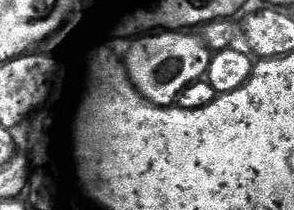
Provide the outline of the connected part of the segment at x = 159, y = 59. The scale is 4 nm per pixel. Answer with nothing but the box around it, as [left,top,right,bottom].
[127,31,213,108]

